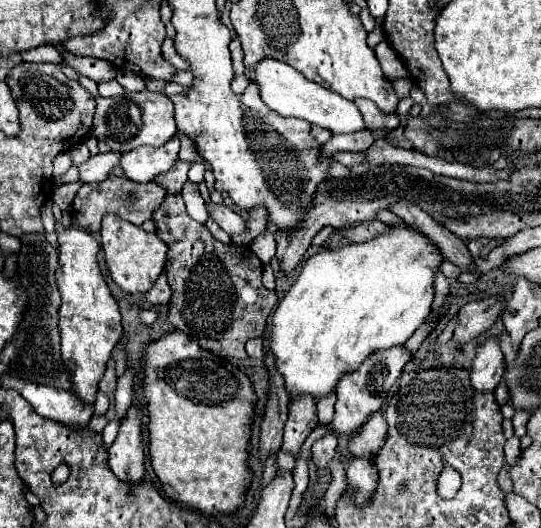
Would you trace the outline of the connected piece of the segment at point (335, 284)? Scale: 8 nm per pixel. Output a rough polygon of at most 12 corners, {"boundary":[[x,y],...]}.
{"boundary":[[394,227],[280,299],[288,399],[334,393],[426,321],[440,251]]}

